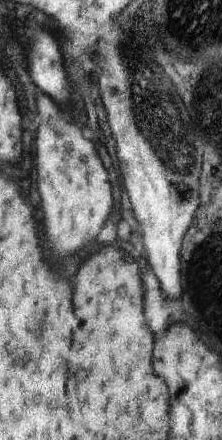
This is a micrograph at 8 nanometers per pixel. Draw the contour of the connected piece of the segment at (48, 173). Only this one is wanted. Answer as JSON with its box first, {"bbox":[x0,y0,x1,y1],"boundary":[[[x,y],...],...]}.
{"bbox":[37,92,111,256],"boundary":[[[43,92],[37,94],[37,110],[45,114],[37,134],[37,184],[41,208],[45,210],[45,234],[53,256],[71,256],[86,240],[95,240],[111,214],[111,183],[97,147],[85,139],[77,122],[71,120],[58,104]]]}

